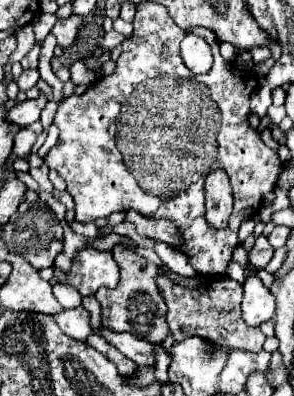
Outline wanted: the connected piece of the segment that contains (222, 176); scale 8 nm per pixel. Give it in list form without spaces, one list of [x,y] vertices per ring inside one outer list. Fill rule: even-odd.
[[[215,168],[205,178],[205,200],[207,200],[207,214],[205,220],[213,228],[225,228],[233,210],[233,190],[225,170]]]

